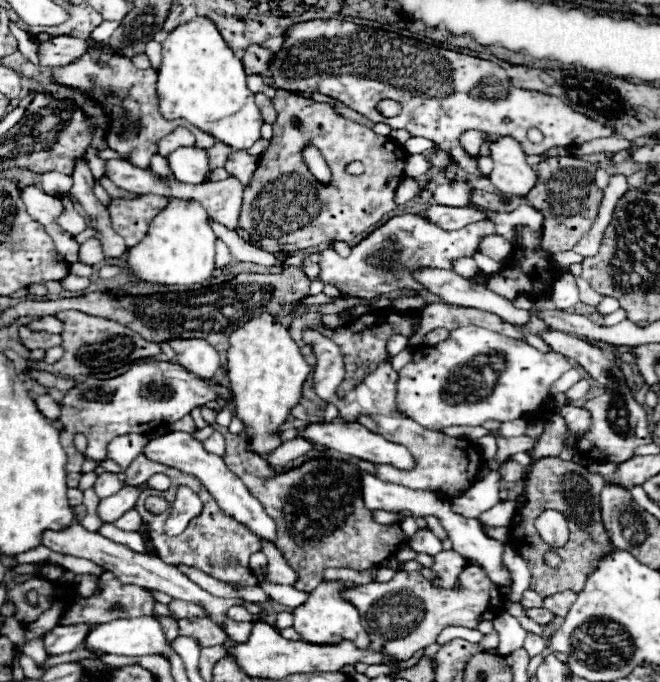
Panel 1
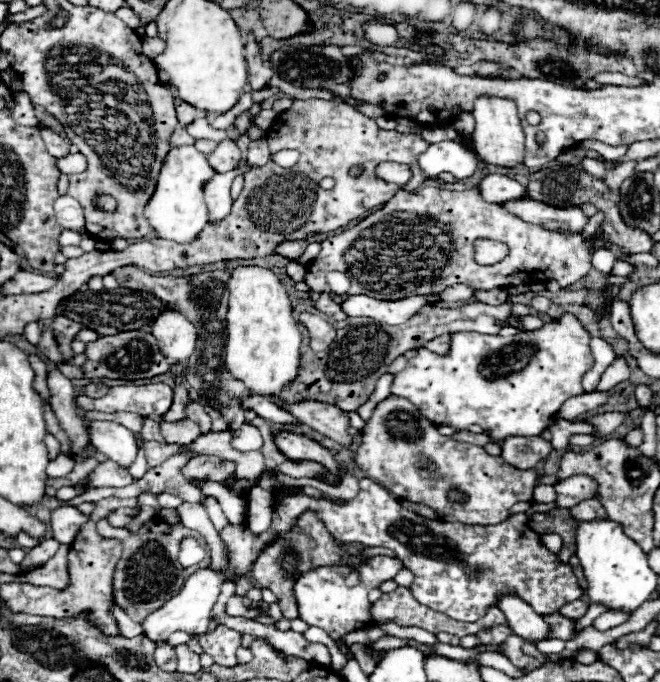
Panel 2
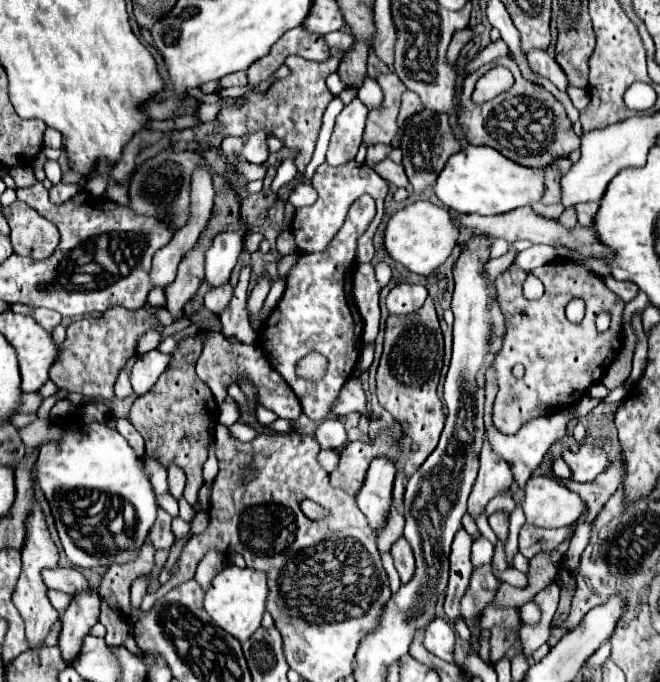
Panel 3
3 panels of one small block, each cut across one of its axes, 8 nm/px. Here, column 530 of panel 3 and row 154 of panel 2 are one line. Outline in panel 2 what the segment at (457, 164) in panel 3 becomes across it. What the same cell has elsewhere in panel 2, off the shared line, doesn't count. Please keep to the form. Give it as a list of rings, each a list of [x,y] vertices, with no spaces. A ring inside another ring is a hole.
[[[194,146],[172,148],[162,164],[156,190],[146,204],[146,218],[158,238],[168,238],[178,244],[190,244],[198,238],[204,224],[208,222],[208,210],[204,204],[204,182],[214,176],[206,156]]]

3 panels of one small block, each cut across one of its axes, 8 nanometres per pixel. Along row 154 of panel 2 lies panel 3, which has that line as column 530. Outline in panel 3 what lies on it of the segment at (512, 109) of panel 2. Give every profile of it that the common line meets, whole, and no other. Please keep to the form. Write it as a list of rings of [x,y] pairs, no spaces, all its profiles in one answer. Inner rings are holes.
[[[534,476],[526,484],[524,496],[526,522],[540,528],[562,528],[574,524],[586,502],[564,484],[548,476]]]

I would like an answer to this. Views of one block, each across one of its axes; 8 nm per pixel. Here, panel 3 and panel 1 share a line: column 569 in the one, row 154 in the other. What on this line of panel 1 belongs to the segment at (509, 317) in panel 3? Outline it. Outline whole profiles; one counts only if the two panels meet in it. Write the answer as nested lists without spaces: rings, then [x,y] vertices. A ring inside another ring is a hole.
[[[276,90],[272,102],[278,112],[272,124],[274,136],[266,152],[258,156],[260,164],[250,184],[244,188],[244,202],[238,218],[238,228],[246,230],[264,252],[296,252],[330,240],[350,242],[396,208],[394,198],[404,178],[408,158],[400,144],[390,136],[380,136],[372,128],[342,118],[330,104],[314,102],[312,98],[288,90]],[[294,118],[300,120],[300,126],[294,126]],[[306,144],[316,146],[324,156],[332,172],[330,184],[322,184],[308,170],[302,158],[302,148]],[[350,162],[362,162],[366,168],[364,174],[348,174],[346,166]]]

